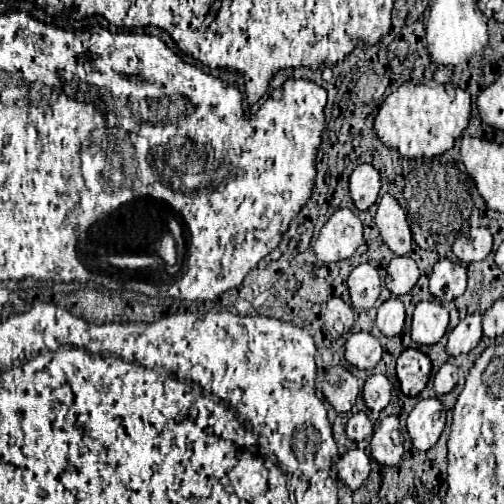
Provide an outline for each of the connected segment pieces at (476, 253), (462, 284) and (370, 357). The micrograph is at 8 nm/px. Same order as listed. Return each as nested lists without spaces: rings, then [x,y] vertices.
[[[476,227],[470,229],[468,233],[460,235],[454,245],[452,251],[454,255],[462,261],[462,263],[472,263],[472,261],[482,261],[490,255],[492,251],[492,233],[488,227]]]
[[[440,259],[430,275],[430,293],[438,301],[452,301],[466,291],[466,269],[450,259]]]
[[[354,333],[346,341],[346,359],[358,369],[374,369],[382,357],[382,345],[370,333]]]

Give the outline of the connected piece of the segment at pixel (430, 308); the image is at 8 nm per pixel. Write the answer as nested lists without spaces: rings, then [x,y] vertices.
[[[424,301],[416,305],[412,315],[412,341],[418,345],[438,343],[448,329],[448,311],[438,301]]]

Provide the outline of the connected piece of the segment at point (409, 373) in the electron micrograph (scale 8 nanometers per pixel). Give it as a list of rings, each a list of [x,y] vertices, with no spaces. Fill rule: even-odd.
[[[406,349],[398,357],[396,373],[400,381],[400,389],[408,397],[416,397],[428,383],[432,371],[432,361],[418,349]]]

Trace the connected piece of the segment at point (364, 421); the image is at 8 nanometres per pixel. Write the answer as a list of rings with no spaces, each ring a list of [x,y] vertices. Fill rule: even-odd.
[[[354,413],[348,423],[346,423],[346,435],[352,439],[352,441],[362,441],[366,437],[370,437],[374,431],[372,427],[372,421],[368,419],[366,413]]]

